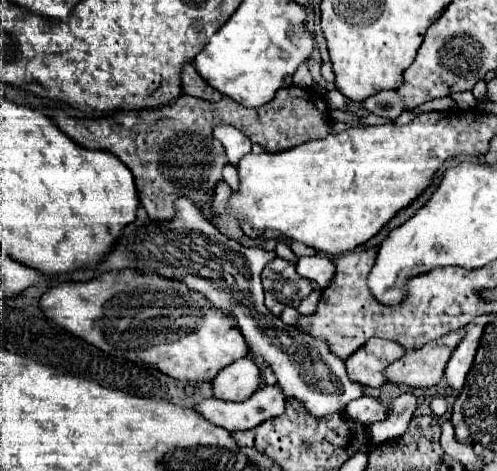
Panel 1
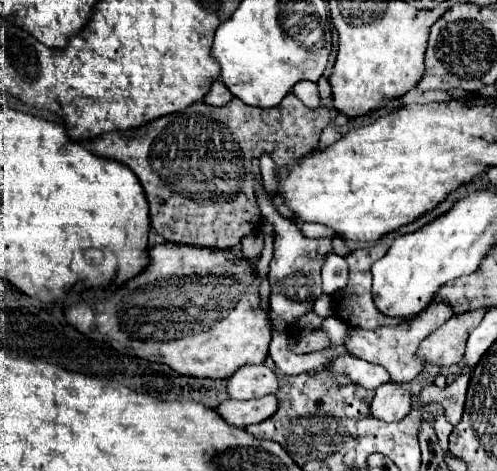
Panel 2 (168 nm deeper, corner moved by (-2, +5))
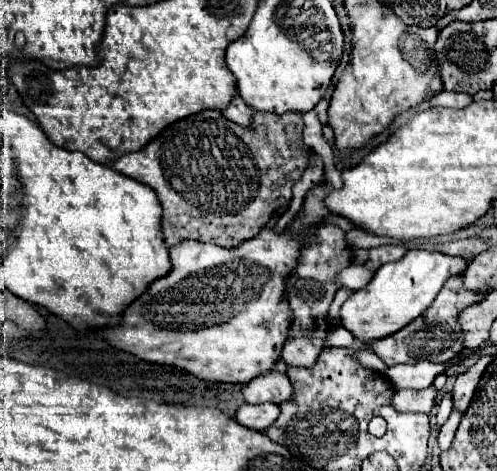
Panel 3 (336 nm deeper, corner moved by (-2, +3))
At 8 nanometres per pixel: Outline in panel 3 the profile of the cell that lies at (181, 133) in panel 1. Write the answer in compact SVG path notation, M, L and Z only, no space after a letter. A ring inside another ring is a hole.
M205 109L205 111L199 111L197 115L189 115L185 119L179 119L177 123L173 123L171 127L163 129L155 139L151 139L145 147L141 147L139 151L133 151L133 153L127 153L115 161L111 161L111 167L131 179L137 179L139 183L151 187L157 197L159 197L159 203L163 207L163 217L161 217L161 231L163 231L163 239L165 239L165 245L167 247L173 247L185 239L195 239L195 241L203 241L203 243L217 243L217 245L223 245L223 247L237 247L241 245L243 241L247 239L253 239L255 235L259 235L259 231L265 229L265 225L271 221L271 227L277 223L277 219L289 209L289 203L291 203L291 187L301 179L303 175L303 169L307 167L309 159L311 159L311 149L303 143L303 117L299 113L283 113L283 115L277 115L277 113L259 113L255 111L255 127L241 127L229 119L225 119L221 115L221 111L217 109Z

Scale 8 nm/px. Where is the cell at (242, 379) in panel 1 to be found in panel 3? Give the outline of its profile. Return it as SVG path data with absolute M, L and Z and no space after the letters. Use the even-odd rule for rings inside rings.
M269 371L263 373L255 379L251 379L249 383L243 385L241 389L245 403L283 403L293 395L293 387L291 381L287 379L287 375L281 375L277 371Z

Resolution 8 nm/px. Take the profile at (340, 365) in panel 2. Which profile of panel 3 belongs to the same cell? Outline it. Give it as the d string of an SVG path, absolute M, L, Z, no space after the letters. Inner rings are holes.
M419 361L415 365L395 365L387 369L387 379L395 389L425 389L433 379L445 371L445 363Z

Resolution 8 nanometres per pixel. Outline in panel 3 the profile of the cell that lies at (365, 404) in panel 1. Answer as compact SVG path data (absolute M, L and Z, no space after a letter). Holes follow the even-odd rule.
M427 387L421 391L415 389L399 389L395 391L393 399L391 399L391 407L397 407L397 411L401 413L409 413L409 411L417 411L417 413L429 413L433 407L433 399L435 399L437 389L435 387Z

